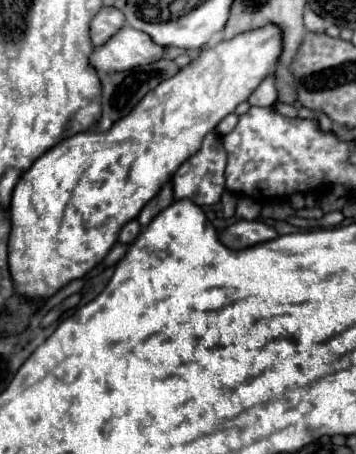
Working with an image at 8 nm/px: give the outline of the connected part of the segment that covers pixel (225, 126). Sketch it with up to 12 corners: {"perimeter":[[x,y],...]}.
{"perimeter":[[235,113],[217,125],[219,135],[227,135],[235,129],[237,117]]}

